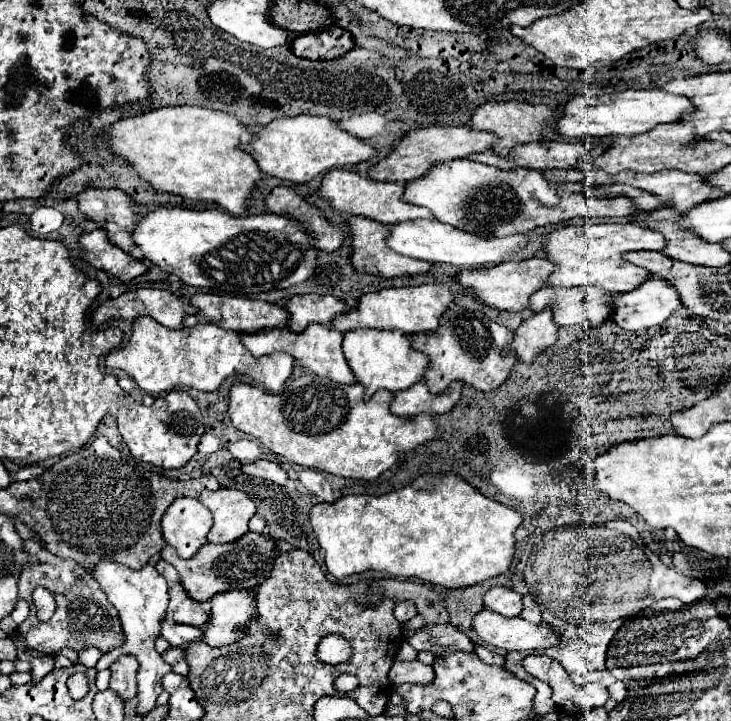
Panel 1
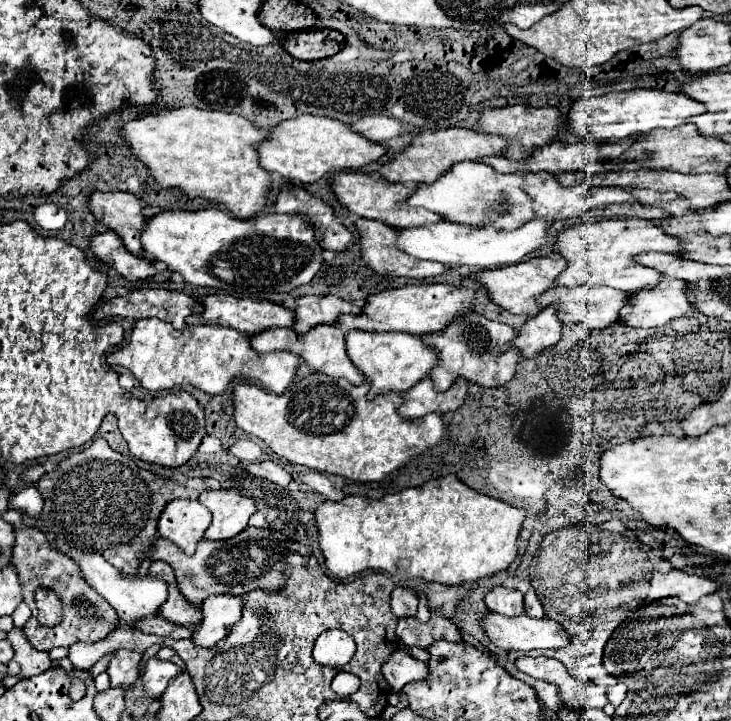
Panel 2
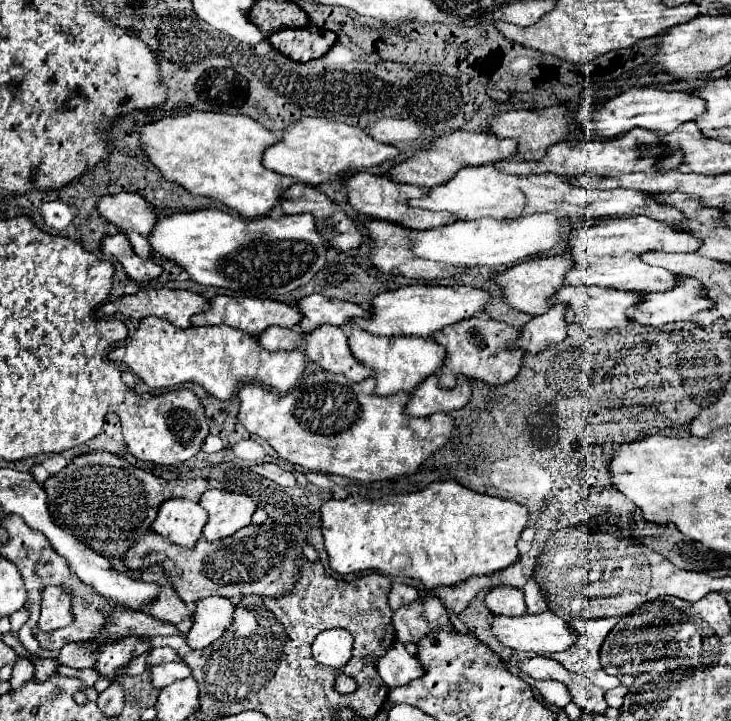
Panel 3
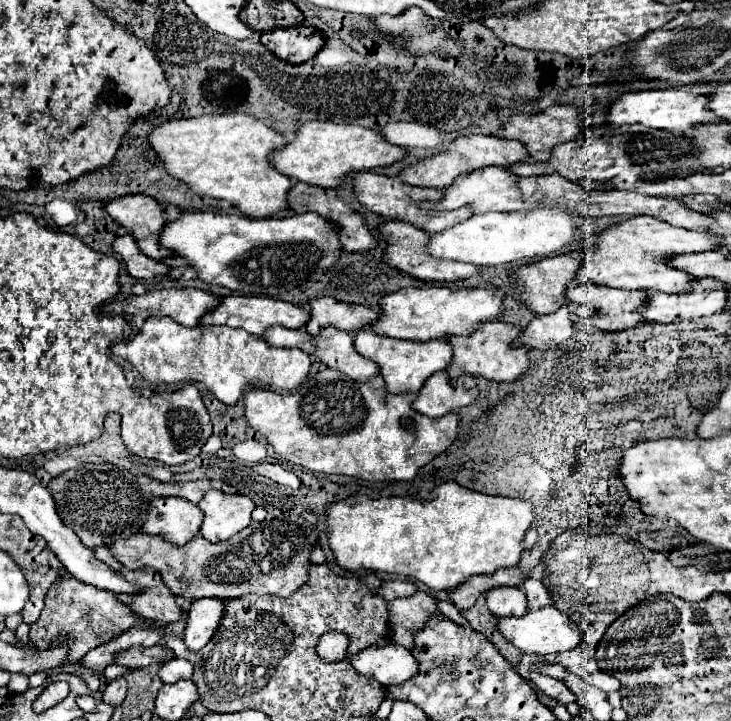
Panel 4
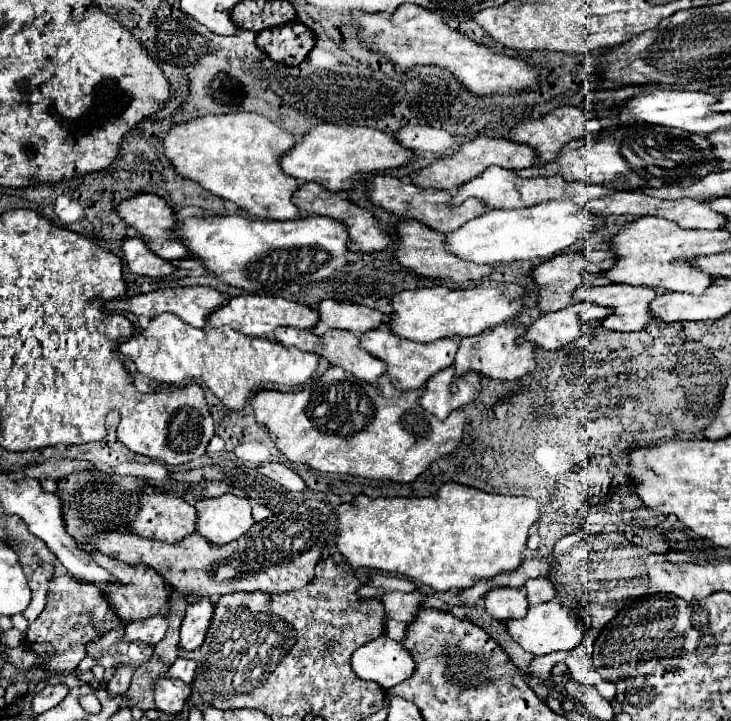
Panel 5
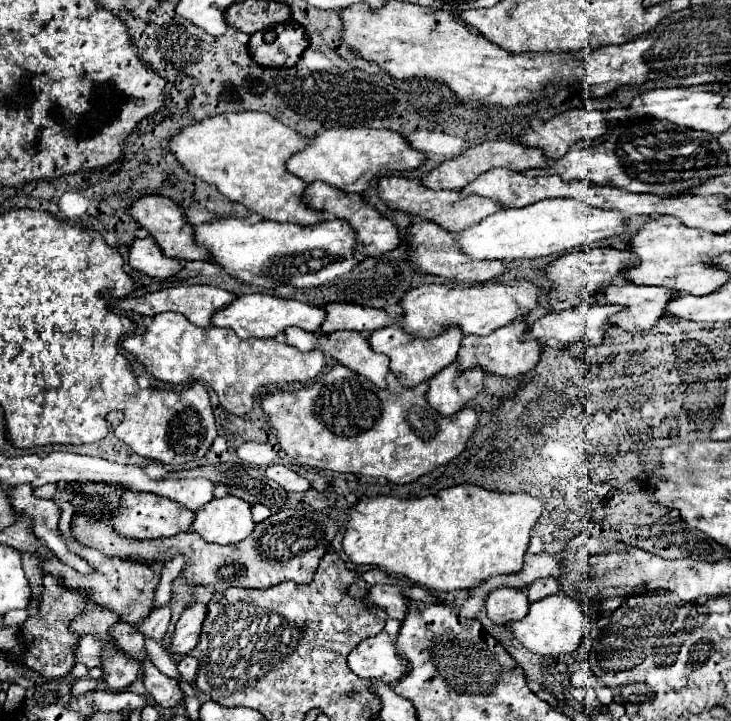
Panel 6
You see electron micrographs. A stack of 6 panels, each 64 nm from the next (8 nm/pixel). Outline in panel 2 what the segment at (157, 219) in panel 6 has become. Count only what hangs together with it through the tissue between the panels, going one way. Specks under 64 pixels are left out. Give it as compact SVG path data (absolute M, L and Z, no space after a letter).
M92 192L88 210L94 218L116 232L128 252L140 254L140 232L146 224L142 202L130 192Z

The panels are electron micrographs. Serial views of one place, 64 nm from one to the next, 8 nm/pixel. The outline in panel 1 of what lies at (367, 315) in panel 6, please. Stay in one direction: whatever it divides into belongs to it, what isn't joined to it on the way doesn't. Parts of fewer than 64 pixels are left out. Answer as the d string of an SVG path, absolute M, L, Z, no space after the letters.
M304 294L304 296L290 296L282 300L282 306L288 310L288 330L302 332L308 324L328 324L334 316L344 314L350 306L334 296L320 296L320 294Z

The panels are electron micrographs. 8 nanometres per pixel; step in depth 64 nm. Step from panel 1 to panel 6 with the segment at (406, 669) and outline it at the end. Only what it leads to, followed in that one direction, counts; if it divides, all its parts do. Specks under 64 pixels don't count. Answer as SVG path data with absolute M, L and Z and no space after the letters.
M380 632L374 638L366 638L350 652L348 666L360 678L394 684L394 680L406 674L408 662L398 654L392 638Z

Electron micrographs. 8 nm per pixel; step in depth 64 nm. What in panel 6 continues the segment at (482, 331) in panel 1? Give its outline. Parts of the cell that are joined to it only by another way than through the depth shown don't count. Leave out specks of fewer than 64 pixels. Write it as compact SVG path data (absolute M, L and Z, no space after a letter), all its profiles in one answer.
M516 320L512 324L506 324L504 328L498 328L496 332L488 336L464 336L458 358L456 358L460 370L478 366L484 372L490 372L496 376L508 376L508 378L526 374L528 370L532 370L538 364L540 348L542 348L540 342L526 338L526 330L528 330L528 324L522 320Z

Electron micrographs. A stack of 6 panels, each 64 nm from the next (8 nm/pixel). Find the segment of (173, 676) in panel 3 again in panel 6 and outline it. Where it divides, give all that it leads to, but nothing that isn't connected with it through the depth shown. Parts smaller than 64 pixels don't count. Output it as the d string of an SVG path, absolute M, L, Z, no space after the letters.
M182 656L180 662L178 662L178 672L180 672L180 678L188 684L194 682L196 678L196 668L198 668L198 660L192 658L192 656Z

